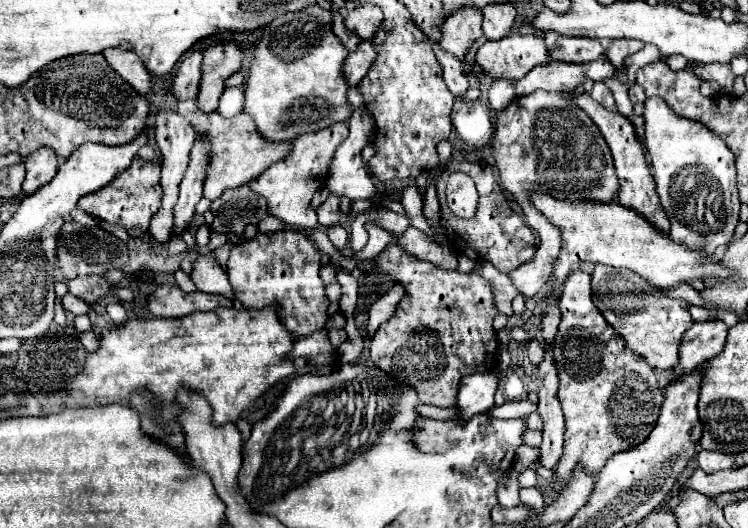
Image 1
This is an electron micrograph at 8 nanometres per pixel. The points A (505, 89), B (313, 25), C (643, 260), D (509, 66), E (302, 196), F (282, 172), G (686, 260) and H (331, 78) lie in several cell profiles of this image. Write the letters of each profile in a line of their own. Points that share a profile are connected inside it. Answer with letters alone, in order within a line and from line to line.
A
B H
C G
D
E F

